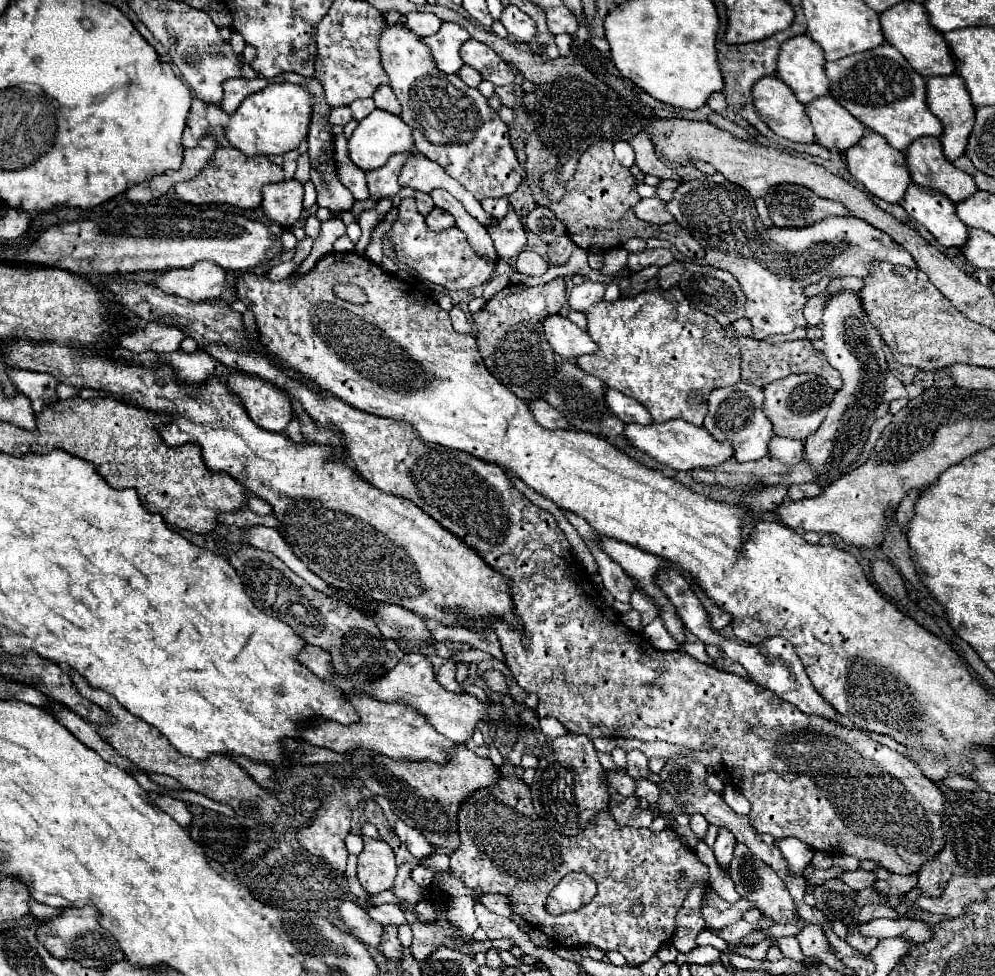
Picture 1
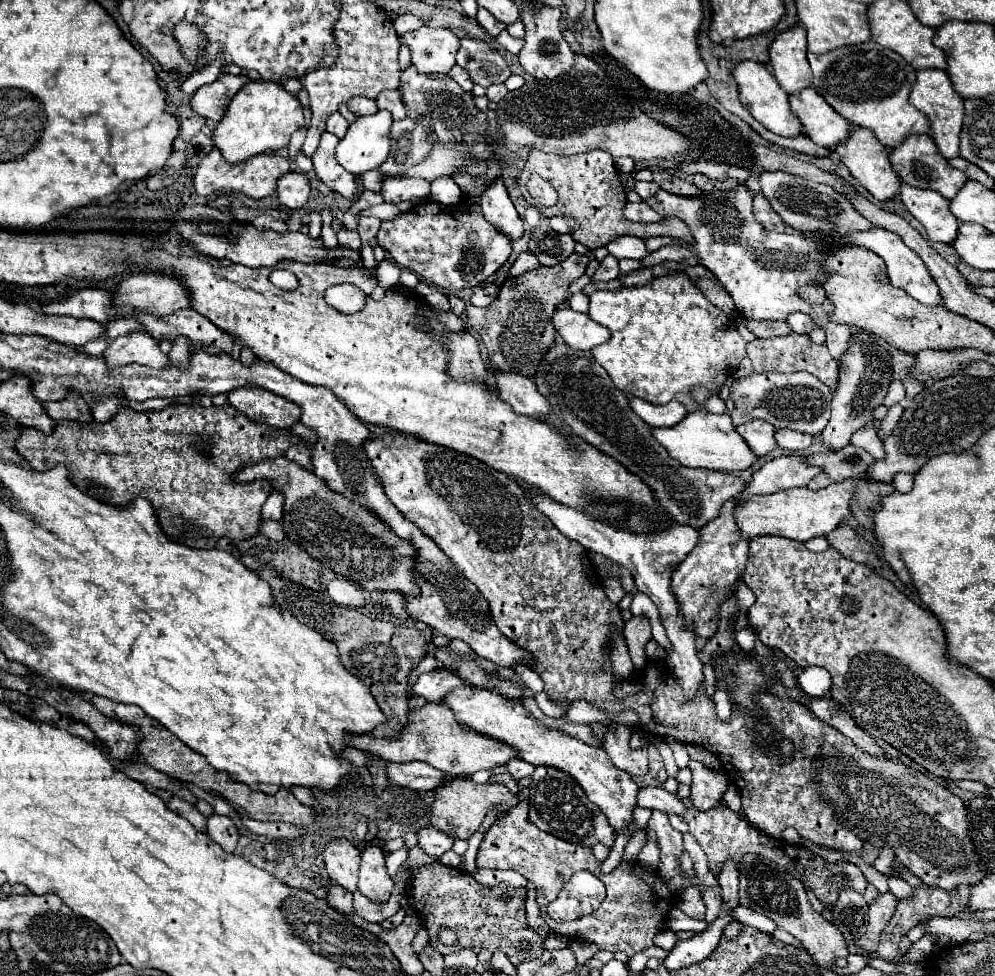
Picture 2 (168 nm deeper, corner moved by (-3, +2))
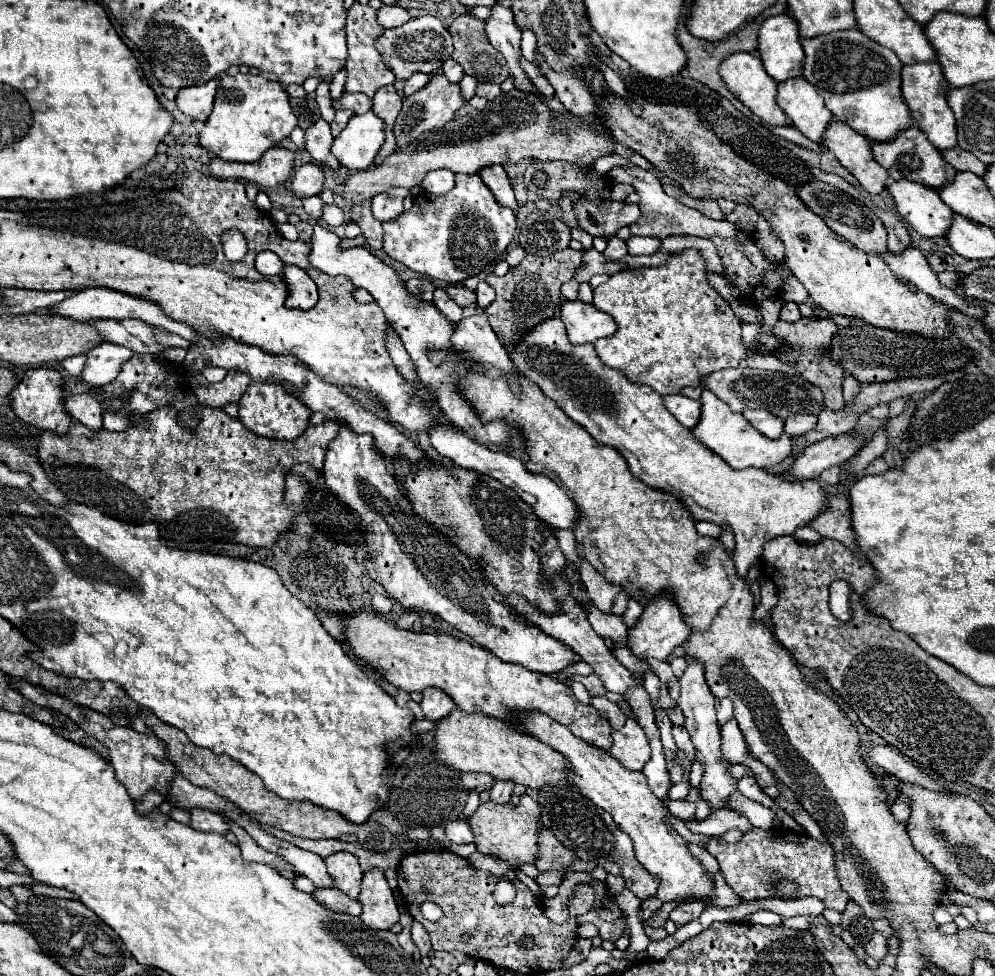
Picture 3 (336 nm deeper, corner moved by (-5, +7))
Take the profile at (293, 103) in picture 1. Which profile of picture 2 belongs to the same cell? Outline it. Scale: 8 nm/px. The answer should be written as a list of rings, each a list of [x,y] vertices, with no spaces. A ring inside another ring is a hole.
[[[249,81],[229,101],[223,119],[213,129],[213,143],[225,161],[247,161],[259,153],[285,147],[291,135],[303,127],[303,107],[297,97],[273,81]]]

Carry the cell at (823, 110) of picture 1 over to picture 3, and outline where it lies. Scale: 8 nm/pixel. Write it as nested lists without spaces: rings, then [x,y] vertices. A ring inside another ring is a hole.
[[[791,78],[779,84],[777,104],[789,116],[795,128],[799,128],[813,142],[821,142],[829,122],[831,112],[823,104],[823,98],[807,84],[803,78]]]

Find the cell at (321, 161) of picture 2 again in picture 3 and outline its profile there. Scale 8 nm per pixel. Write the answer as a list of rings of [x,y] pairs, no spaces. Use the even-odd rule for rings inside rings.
[[[317,120],[307,132],[307,152],[311,154],[311,158],[321,164],[327,166],[333,172],[339,172],[341,164],[335,160],[335,156],[331,154],[331,144],[333,144],[333,134],[329,130],[329,124],[325,120]]]

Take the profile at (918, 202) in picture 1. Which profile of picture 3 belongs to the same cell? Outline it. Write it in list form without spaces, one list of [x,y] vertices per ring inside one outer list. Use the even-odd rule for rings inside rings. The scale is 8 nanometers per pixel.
[[[899,180],[889,186],[897,212],[905,218],[921,236],[945,236],[951,226],[953,212],[947,208],[937,190],[925,184]]]

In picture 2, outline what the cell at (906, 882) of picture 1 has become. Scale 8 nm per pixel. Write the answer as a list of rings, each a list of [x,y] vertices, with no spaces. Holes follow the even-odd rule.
[[[881,893],[875,903],[869,905],[869,921],[866,924],[865,934],[855,941],[856,945],[865,947],[865,951],[875,951],[879,945],[881,931],[889,925],[897,907],[897,897],[891,893]]]

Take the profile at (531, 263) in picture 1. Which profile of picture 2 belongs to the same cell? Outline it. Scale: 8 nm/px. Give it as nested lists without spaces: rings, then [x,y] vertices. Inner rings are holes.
[[[521,253],[521,255],[515,259],[515,263],[511,265],[509,275],[511,275],[511,277],[519,277],[519,275],[535,269],[537,265],[539,265],[539,261],[537,261],[535,257],[531,257],[531,253]]]

